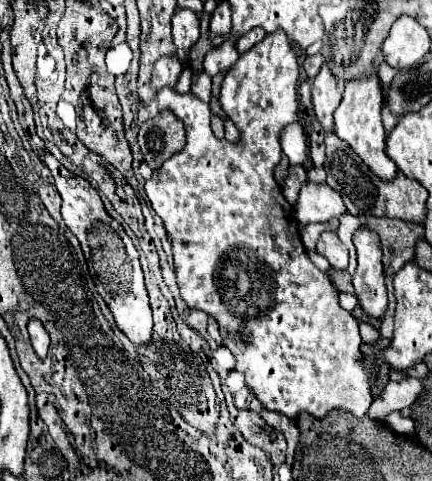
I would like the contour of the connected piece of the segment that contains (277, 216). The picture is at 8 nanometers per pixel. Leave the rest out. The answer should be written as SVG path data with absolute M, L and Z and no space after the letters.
M282 30L266 34L262 42L240 54L234 68L230 68L222 80L222 110L240 130L238 162L234 158L234 142L218 140L212 134L208 104L194 94L178 94L174 90L182 70L184 60L178 54L162 56L154 64L150 86L158 92L160 110L164 110L166 94L166 108L184 122L188 144L180 154L166 160L144 186L154 212L162 218L170 236L182 300L190 308L204 310L216 318L224 346L236 356L236 370L246 376L248 386L268 410L280 412L290 420L296 420L302 412L322 418L334 408L344 408L358 418L364 416L374 398L368 388L368 376L358 362L362 344L358 322L340 306L340 292L330 276L320 272L306 256L298 222L294 220L294 208L274 180L274 168L282 158L278 142L280 130L288 122L298 120L300 106L300 66L286 34Z

